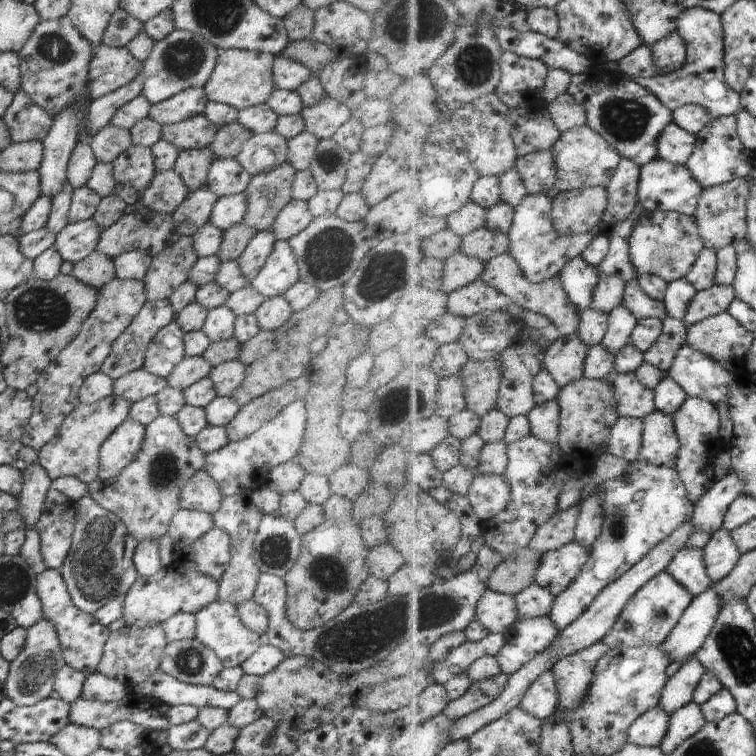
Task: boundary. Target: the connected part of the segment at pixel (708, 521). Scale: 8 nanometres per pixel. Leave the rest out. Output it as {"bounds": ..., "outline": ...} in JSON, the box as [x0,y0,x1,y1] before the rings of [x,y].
{"bounds":[692,471,746,534],"outline":[[[731,471],[728,476],[719,479],[695,506],[692,520],[694,528],[710,532],[710,534],[716,534],[724,529],[726,514],[745,491],[746,482],[738,472]]]}

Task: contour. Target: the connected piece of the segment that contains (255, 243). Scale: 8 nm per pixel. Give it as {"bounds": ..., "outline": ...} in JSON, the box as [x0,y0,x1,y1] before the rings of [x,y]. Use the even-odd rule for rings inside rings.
{"bounds":[236,230,276,285],"outline":[[[271,230],[257,232],[246,245],[240,258],[236,260],[238,268],[244,274],[248,285],[258,276],[258,272],[262,270],[262,266],[265,265],[276,241],[276,237]]]}

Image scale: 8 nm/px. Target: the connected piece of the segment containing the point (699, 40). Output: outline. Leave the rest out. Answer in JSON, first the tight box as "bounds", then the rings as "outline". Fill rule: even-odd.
{"bounds":[632,7,744,118],"outline":[[[702,7],[686,9],[679,21],[679,31],[686,46],[689,46],[686,67],[666,76],[638,77],[632,80],[654,91],[670,110],[676,111],[682,106],[697,104],[708,108],[712,118],[738,116],[744,110],[744,104],[741,93],[730,86],[726,76],[725,23],[722,15]]]}

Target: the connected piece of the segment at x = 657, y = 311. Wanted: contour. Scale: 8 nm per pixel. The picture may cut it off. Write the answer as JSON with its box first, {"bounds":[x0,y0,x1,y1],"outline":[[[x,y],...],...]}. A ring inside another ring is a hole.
{"bounds":[624,279,668,320],"outline":[[[638,279],[628,281],[626,286],[626,294],[624,294],[624,306],[632,312],[639,320],[646,318],[666,318],[668,308],[665,302],[658,302],[650,296],[642,286]]]}

